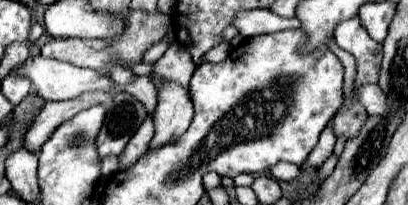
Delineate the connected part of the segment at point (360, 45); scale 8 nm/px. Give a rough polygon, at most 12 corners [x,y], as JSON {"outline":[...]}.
{"outline":[[359,16],[335,28],[339,48],[357,58],[355,88],[377,82],[381,44]]}

